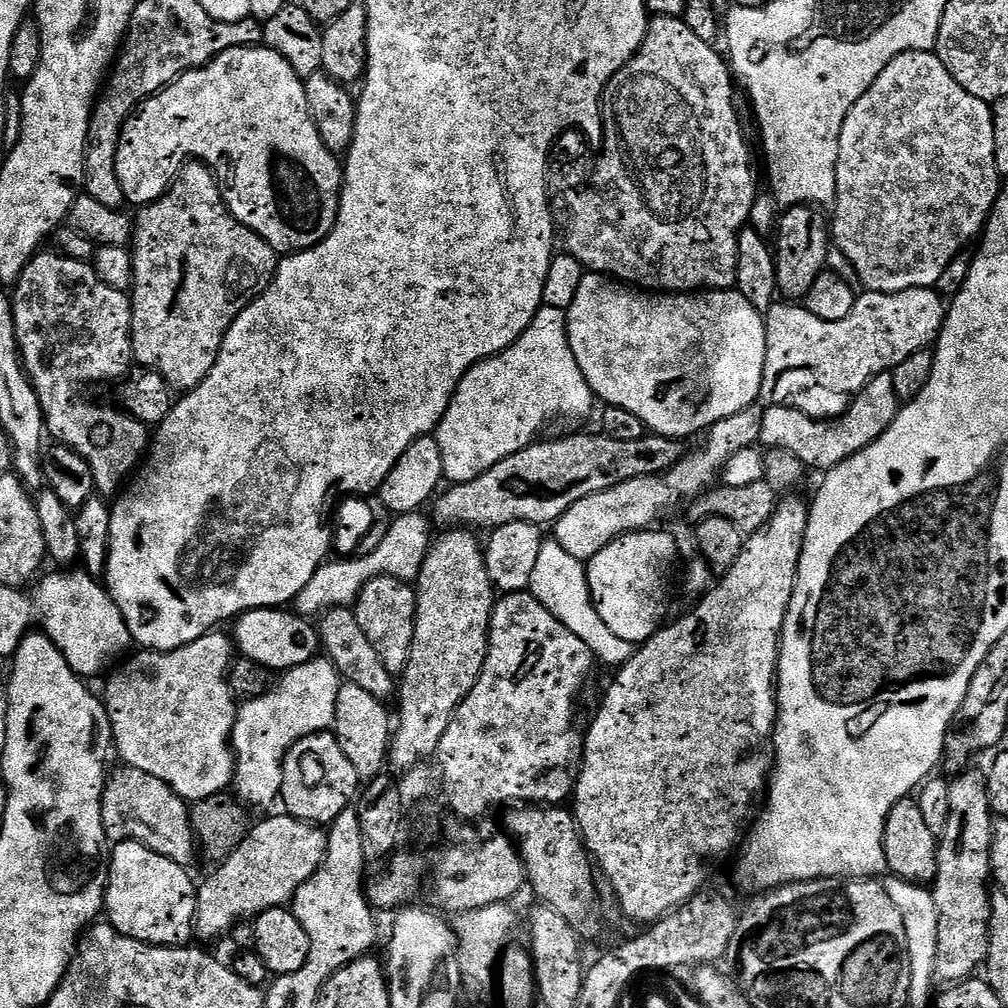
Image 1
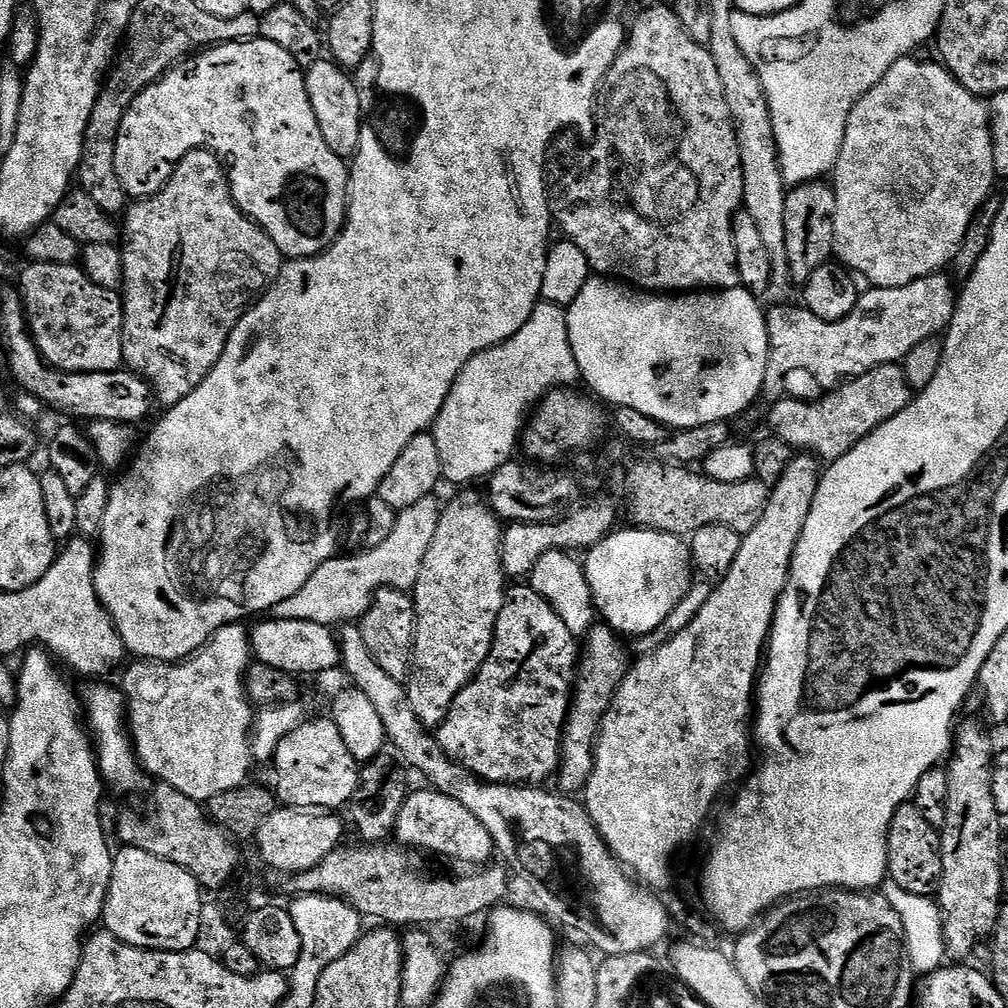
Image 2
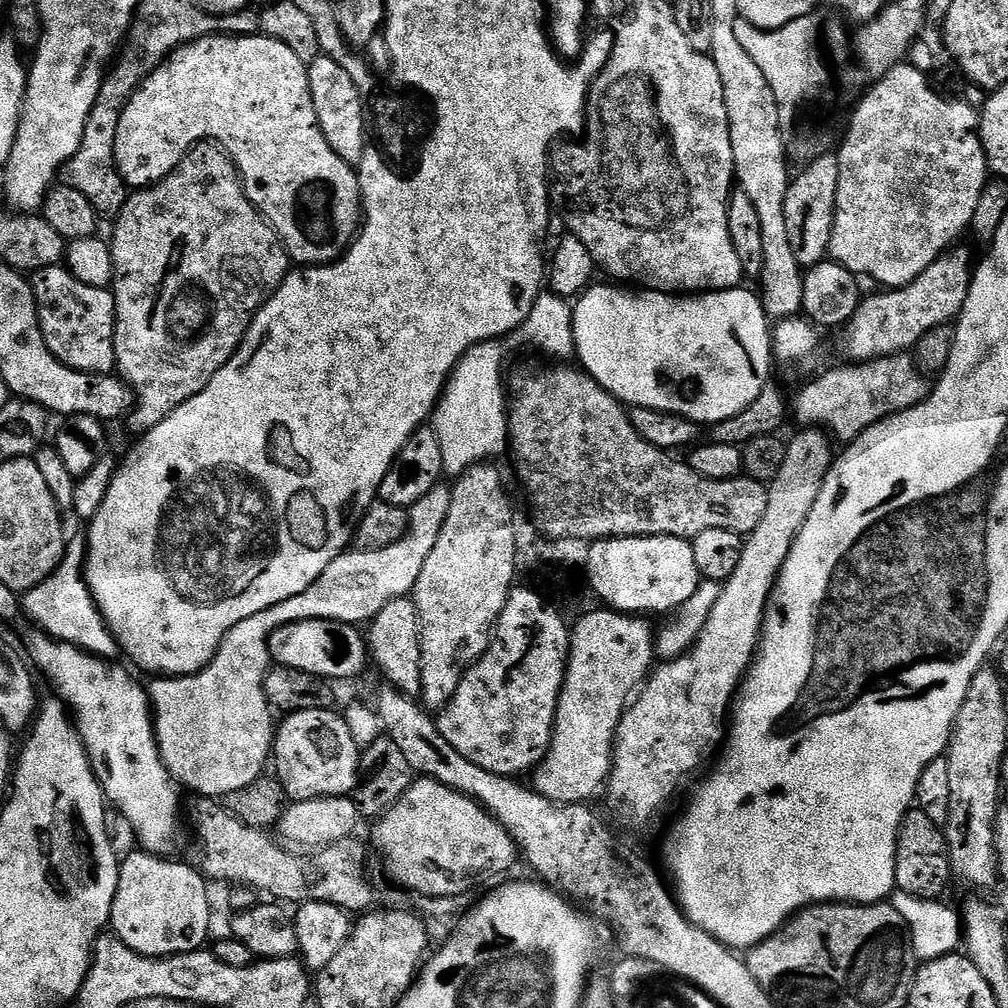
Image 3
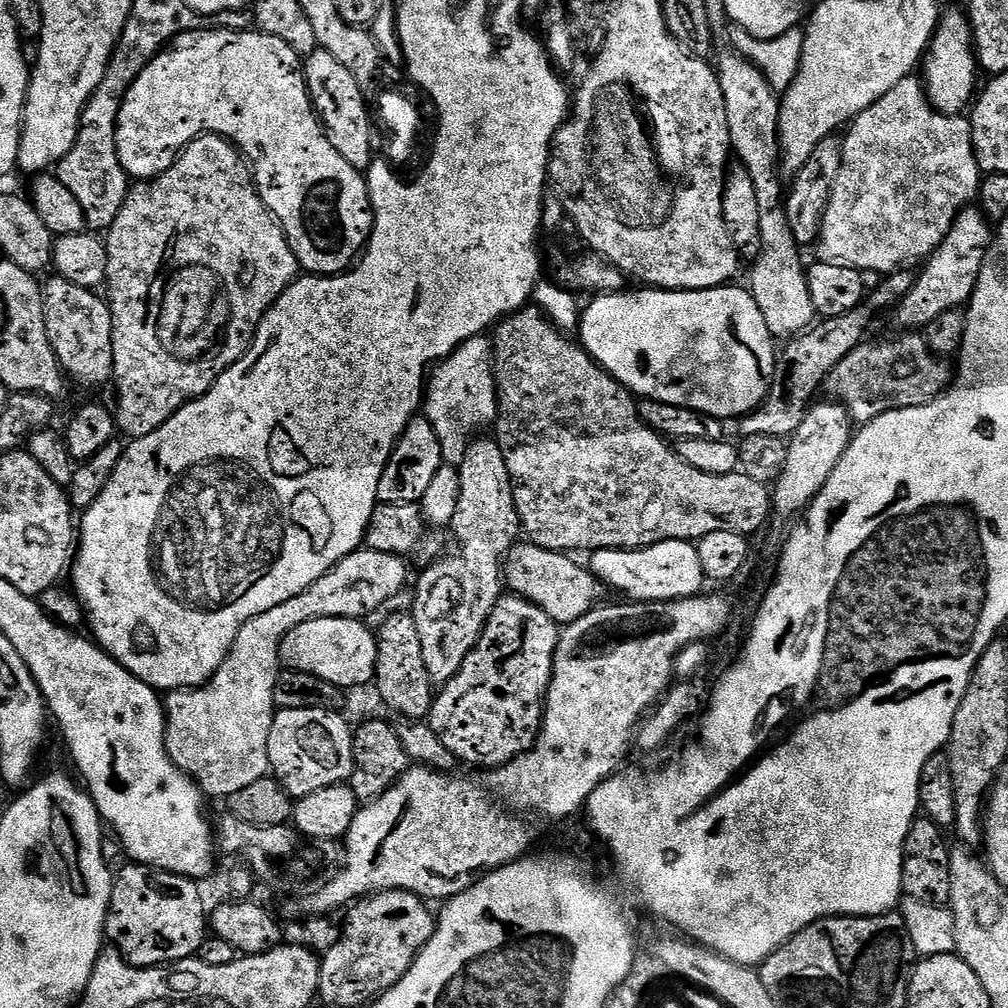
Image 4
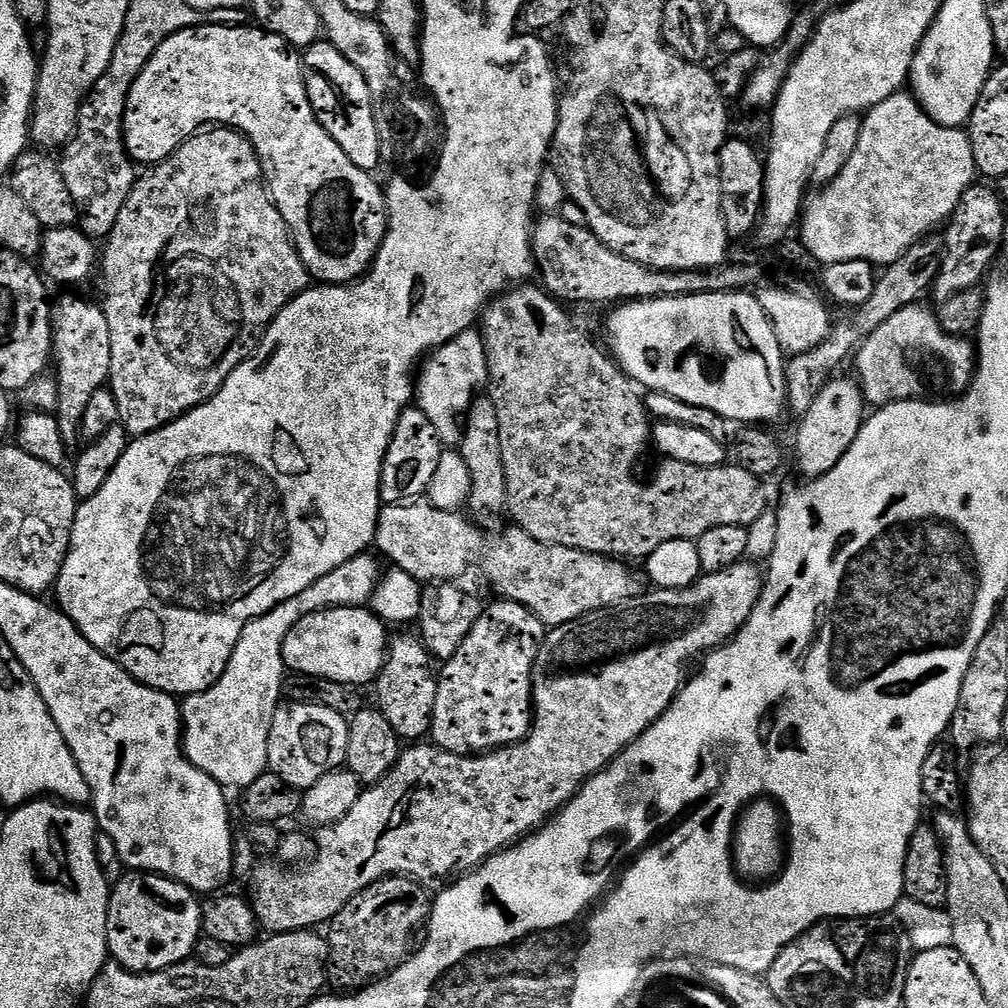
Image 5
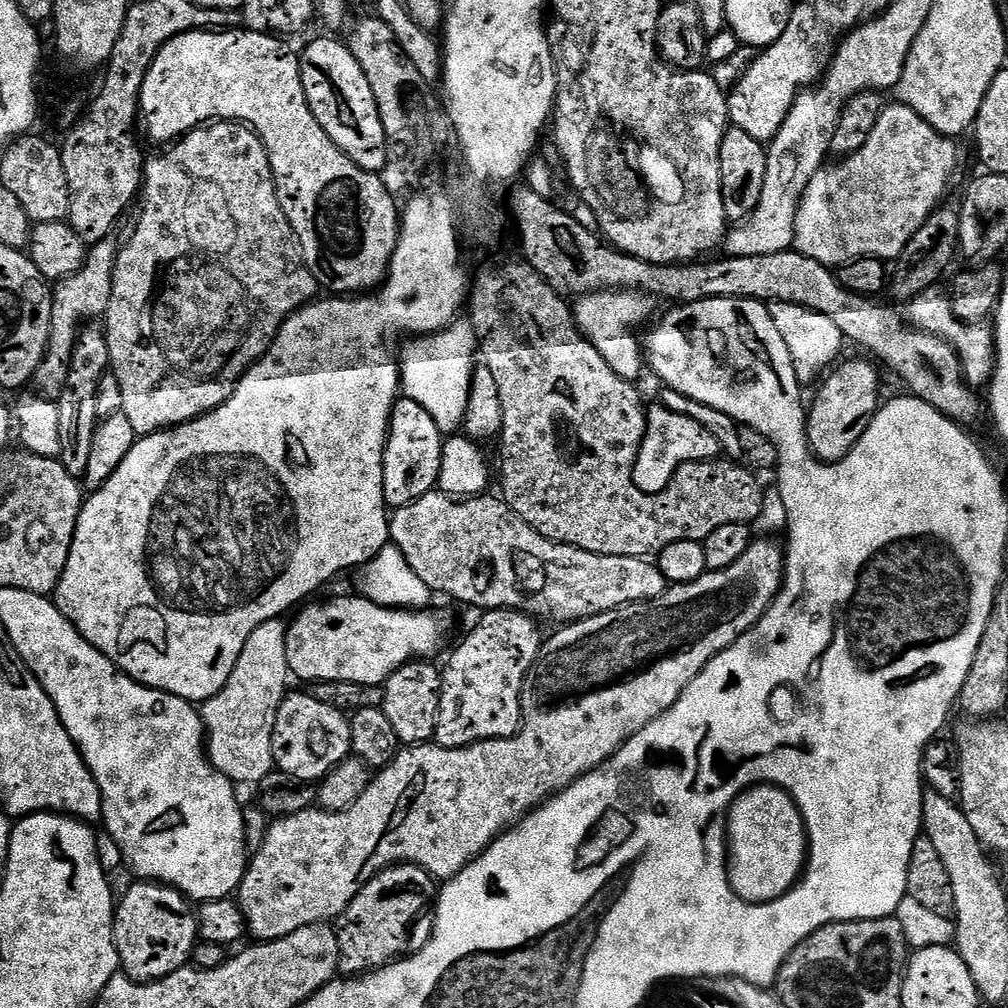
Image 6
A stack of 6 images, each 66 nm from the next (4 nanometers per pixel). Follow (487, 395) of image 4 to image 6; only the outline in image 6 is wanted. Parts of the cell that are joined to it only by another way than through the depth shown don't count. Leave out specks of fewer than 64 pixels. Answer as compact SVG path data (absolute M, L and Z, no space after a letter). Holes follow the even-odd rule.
M457 318L441 332L418 336L407 343L398 352L403 395L418 402L422 410L436 410L432 412L432 417L441 433L459 433L468 405L472 371L478 367L478 341L471 319ZM436 408L448 408L448 412L439 412Z

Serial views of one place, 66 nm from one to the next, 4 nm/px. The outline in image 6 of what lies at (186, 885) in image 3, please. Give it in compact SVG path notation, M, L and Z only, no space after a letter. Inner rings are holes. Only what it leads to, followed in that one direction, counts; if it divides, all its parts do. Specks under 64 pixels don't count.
M155 882L132 883L136 884L130 885L115 905L112 937L123 975L139 984L150 984L189 963L192 947L198 942L198 916L188 897L175 888Z

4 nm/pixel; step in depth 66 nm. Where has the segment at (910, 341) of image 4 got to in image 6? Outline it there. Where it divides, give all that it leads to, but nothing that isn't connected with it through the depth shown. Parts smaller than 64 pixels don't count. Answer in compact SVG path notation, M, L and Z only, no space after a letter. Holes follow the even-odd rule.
M939 287L927 288L922 290L922 294L907 301L905 308L908 309L903 309L903 319L920 332L951 344L956 355L960 357L965 380L973 389L983 389L991 381L992 372L996 369L996 341L993 329L984 324L964 324L957 320L951 299L945 293L943 296L940 291Z

